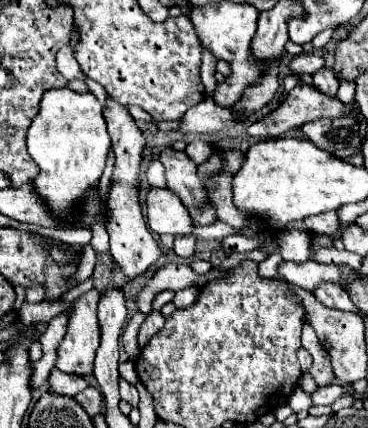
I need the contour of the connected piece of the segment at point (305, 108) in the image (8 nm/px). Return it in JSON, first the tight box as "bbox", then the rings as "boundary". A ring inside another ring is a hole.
{"bbox":[246,83,352,141],"boundary":[[[302,83],[288,93],[276,111],[252,123],[246,133],[258,141],[284,137],[296,127],[318,117],[340,117],[340,111],[352,111],[352,107],[342,105],[338,99],[328,99],[326,95],[320,95],[316,87]]]}

